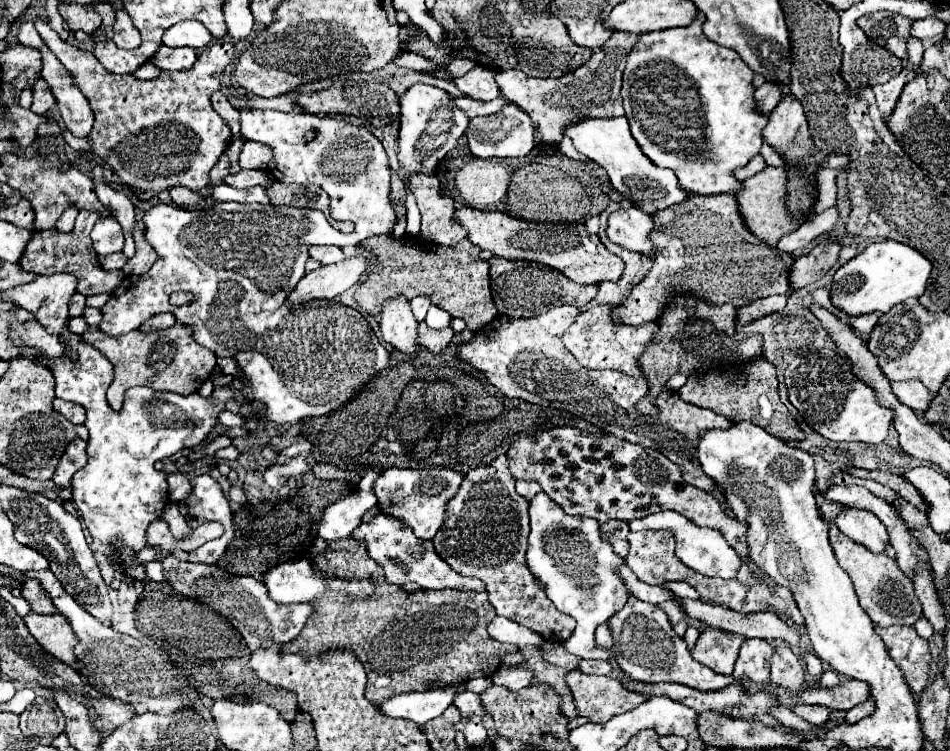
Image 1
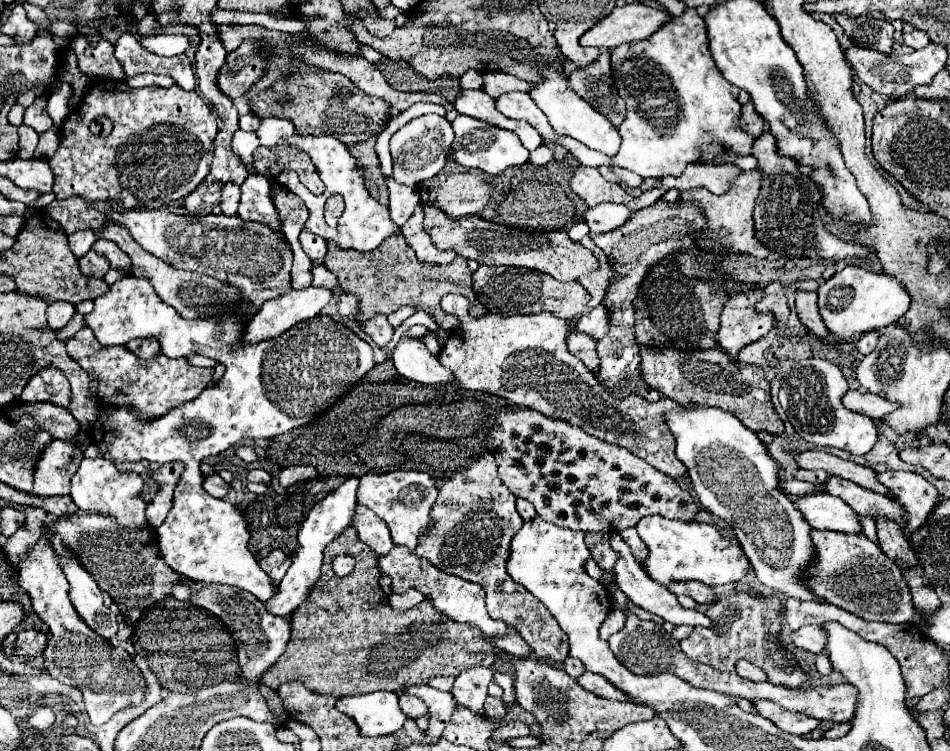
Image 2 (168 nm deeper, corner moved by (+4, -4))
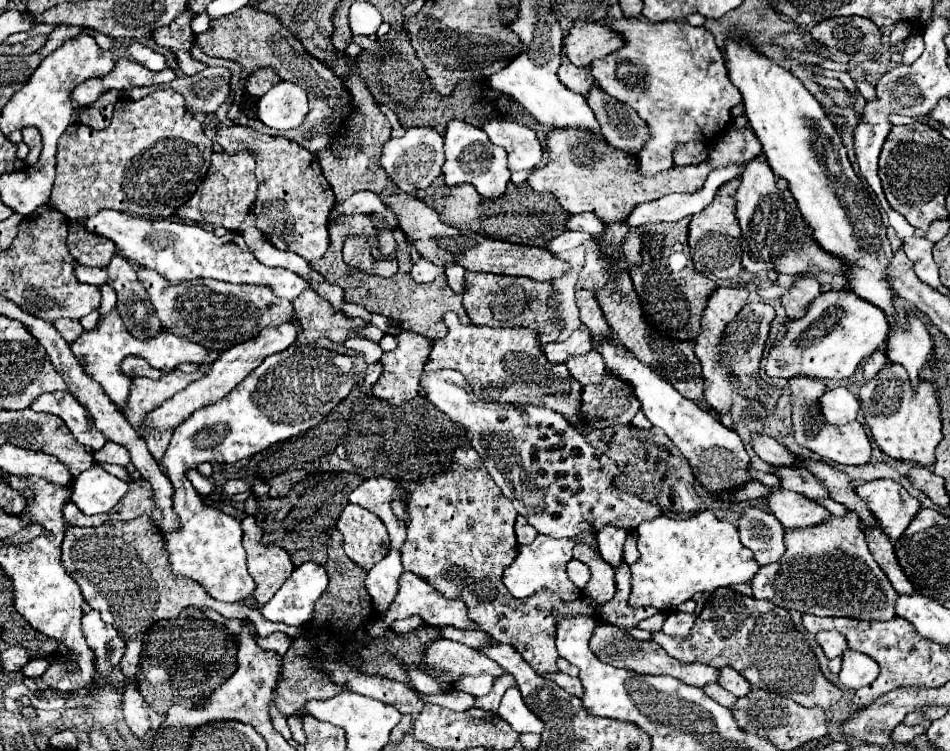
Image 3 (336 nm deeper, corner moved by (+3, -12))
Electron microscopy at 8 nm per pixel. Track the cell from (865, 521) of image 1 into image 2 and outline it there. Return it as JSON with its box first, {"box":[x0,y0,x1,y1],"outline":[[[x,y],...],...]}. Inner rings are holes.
{"box":[794,494,860,532],"outline":[[[808,494],[794,500],[796,510],[804,520],[816,530],[834,530],[834,532],[860,532],[858,516],[844,504],[828,494]]]}

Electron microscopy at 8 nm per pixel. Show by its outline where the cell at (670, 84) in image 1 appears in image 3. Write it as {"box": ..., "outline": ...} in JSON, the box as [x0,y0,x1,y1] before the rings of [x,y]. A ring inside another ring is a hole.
{"box":[593,18,741,176],"outline":[[[623,18],[607,22],[613,30],[623,34],[625,46],[615,50],[613,54],[593,60],[593,78],[595,82],[613,98],[629,104],[639,116],[647,122],[651,132],[651,148],[643,148],[637,156],[641,176],[653,176],[673,168],[673,152],[677,144],[685,142],[703,142],[709,145],[709,140],[720,136],[719,134],[729,126],[732,120],[731,108],[741,102],[741,94],[727,78],[727,68],[721,50],[715,44],[713,34],[699,26],[691,26],[689,22],[643,22],[637,18]]]}

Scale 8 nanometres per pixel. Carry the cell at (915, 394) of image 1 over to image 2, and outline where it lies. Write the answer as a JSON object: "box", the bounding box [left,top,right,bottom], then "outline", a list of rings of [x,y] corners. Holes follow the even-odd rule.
{"box":[842,390,896,420],"outline":[[[848,390],[842,396],[842,404],[852,410],[852,412],[860,412],[864,416],[870,416],[874,420],[882,418],[884,414],[892,412],[892,408],[896,408],[896,404],[888,402],[888,400],[880,400],[880,396],[874,396],[870,392],[860,392],[860,390]]]}

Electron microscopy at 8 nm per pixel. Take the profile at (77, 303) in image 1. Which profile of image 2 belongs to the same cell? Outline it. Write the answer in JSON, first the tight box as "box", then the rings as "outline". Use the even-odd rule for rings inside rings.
{"box":[46,302,76,330],"outline":[[[54,302],[54,304],[50,304],[48,310],[46,310],[48,326],[50,326],[52,330],[64,328],[64,326],[70,322],[70,318],[74,316],[74,312],[76,312],[74,306],[68,304],[68,302]]]}

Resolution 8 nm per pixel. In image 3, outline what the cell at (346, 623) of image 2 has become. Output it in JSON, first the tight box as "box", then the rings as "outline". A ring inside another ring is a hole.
{"box":[273,530,441,716],"outline":[[[337,530],[329,532],[327,552],[329,558],[325,562],[325,570],[329,576],[329,586],[319,596],[313,610],[313,618],[303,626],[305,636],[293,638],[289,650],[283,656],[281,684],[277,686],[273,698],[275,708],[285,716],[293,716],[293,712],[297,712],[297,708],[303,708],[309,700],[329,700],[349,690],[345,686],[333,684],[333,680],[329,680],[329,674],[317,668],[317,662],[321,660],[353,664],[359,672],[365,672],[367,676],[381,676],[409,686],[411,678],[407,674],[407,668],[411,666],[437,678],[437,672],[433,672],[433,668],[423,662],[423,656],[425,648],[433,644],[433,640],[439,640],[441,632],[437,632],[437,628],[433,626],[423,624],[419,630],[407,634],[385,630],[381,638],[369,638],[369,626],[373,626],[373,600],[365,588],[367,570],[363,570],[359,564],[353,564],[353,560],[345,556],[343,536]]]}

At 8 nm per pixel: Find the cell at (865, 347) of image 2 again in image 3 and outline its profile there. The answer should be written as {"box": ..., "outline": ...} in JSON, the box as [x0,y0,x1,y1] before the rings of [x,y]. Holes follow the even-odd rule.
{"box":[863,350,887,378],"outline":[[[875,350],[875,352],[867,358],[867,362],[863,364],[863,376],[865,376],[865,378],[873,378],[873,376],[885,366],[885,362],[887,362],[885,350]]]}

